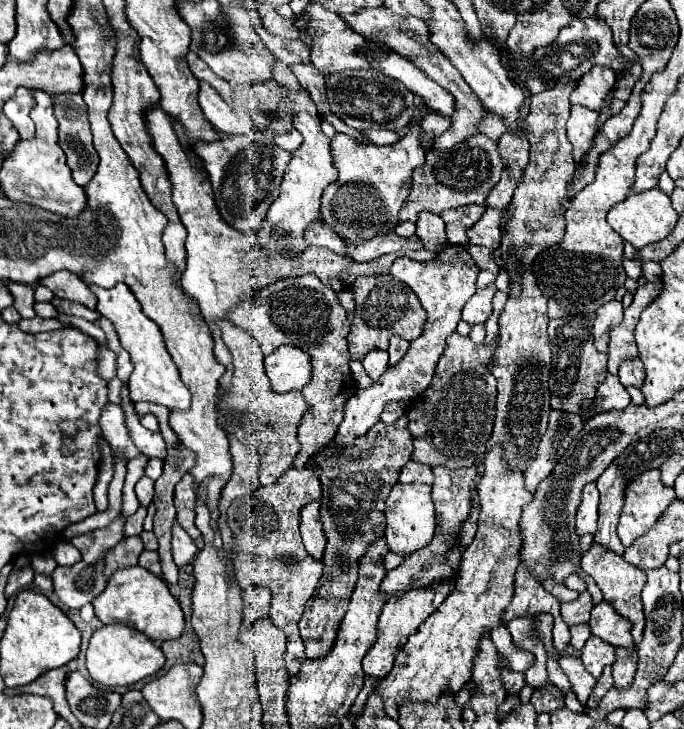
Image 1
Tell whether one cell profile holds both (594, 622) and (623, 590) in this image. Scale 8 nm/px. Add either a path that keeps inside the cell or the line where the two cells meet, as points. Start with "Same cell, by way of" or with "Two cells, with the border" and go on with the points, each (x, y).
Two cells, with the border (604, 600), (607, 600), (621, 617), (631, 622), (630, 632), (635, 647)

